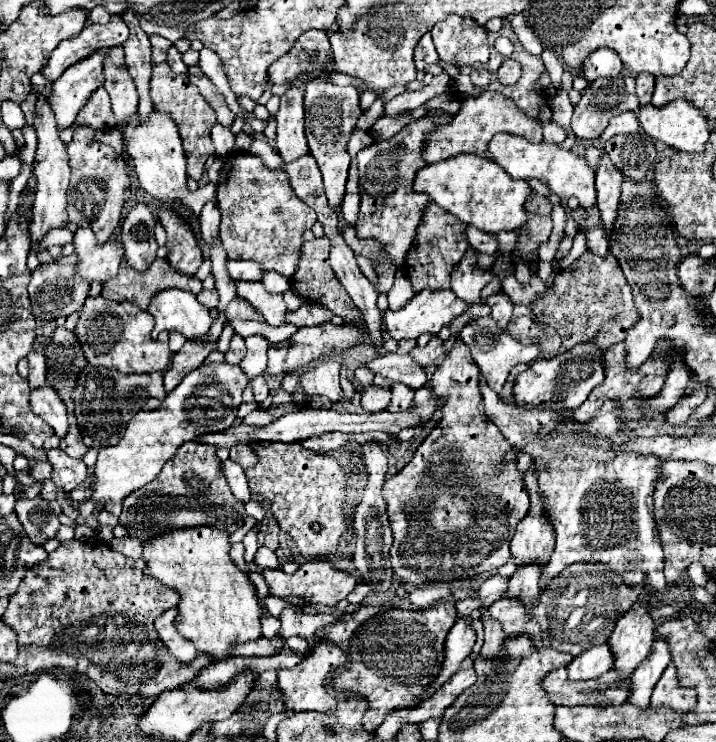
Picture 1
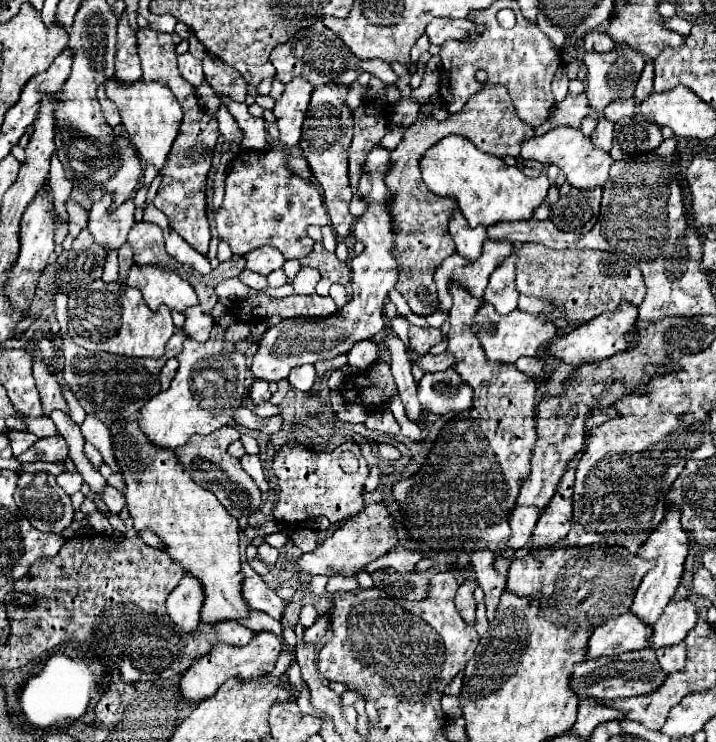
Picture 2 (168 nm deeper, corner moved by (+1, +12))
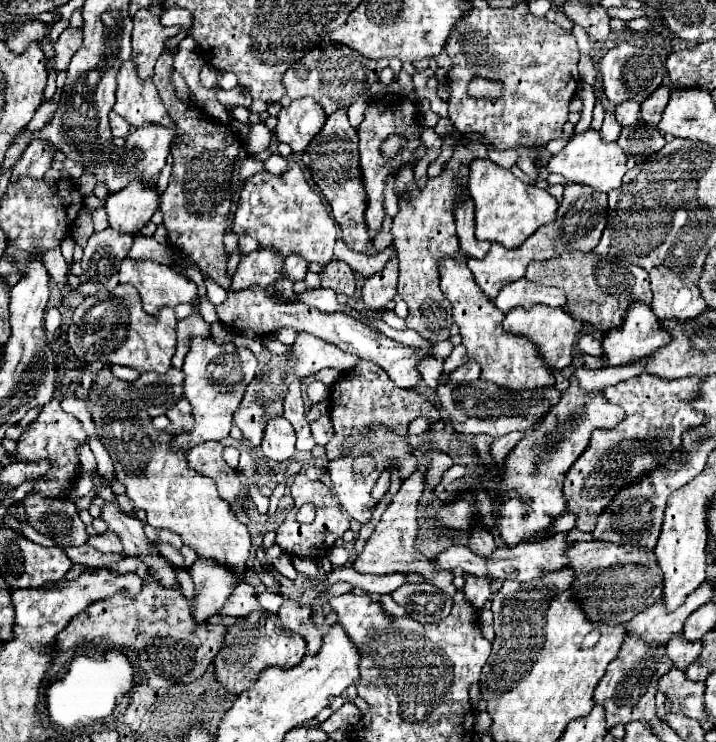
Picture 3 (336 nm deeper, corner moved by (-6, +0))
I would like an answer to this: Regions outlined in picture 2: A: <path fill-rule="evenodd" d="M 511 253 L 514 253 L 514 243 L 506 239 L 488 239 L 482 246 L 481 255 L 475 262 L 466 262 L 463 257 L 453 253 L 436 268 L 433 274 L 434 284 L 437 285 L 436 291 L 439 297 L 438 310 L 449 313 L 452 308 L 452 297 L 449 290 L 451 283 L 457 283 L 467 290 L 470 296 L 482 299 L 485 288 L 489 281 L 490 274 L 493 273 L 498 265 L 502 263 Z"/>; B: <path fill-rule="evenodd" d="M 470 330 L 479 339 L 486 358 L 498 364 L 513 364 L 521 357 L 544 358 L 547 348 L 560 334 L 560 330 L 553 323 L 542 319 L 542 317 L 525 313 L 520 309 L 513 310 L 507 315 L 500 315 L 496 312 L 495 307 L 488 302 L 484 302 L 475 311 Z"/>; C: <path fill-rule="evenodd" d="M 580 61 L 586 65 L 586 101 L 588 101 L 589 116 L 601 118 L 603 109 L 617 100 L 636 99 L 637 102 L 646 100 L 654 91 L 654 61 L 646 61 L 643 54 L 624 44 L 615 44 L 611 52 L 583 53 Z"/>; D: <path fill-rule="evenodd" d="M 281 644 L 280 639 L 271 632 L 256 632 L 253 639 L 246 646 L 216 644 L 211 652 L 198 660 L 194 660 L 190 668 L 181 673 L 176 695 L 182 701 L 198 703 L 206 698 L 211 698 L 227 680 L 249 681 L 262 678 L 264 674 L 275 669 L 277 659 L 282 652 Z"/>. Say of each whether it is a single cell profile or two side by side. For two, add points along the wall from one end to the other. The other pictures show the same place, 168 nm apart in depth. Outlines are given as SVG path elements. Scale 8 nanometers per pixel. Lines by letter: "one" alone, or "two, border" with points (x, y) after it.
A: one
B: one
C: two, border (646, 61), (634, 87), (634, 98)
D: one

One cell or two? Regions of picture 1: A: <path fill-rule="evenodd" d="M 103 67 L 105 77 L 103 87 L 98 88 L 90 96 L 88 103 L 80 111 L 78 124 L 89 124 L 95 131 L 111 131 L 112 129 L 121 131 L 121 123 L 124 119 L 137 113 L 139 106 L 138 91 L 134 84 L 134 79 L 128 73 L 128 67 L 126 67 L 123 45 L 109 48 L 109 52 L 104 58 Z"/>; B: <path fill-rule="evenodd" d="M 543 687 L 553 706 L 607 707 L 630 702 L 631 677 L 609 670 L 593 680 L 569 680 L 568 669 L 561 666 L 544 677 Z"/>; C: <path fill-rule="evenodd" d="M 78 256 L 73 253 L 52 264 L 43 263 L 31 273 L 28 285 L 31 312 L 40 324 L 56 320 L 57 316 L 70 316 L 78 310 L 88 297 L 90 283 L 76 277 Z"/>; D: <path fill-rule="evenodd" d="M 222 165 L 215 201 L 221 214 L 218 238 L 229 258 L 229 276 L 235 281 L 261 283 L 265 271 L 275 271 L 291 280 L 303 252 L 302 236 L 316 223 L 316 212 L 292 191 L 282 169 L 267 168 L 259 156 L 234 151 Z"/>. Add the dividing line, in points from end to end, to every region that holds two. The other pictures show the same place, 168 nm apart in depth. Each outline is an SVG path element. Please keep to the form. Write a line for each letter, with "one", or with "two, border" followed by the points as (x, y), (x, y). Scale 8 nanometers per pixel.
A: two, border (103, 86), (110, 99), (110, 109), (116, 121), (115, 128)
B: one
C: one
D: two, border (229, 259), (257, 261), (265, 270)

